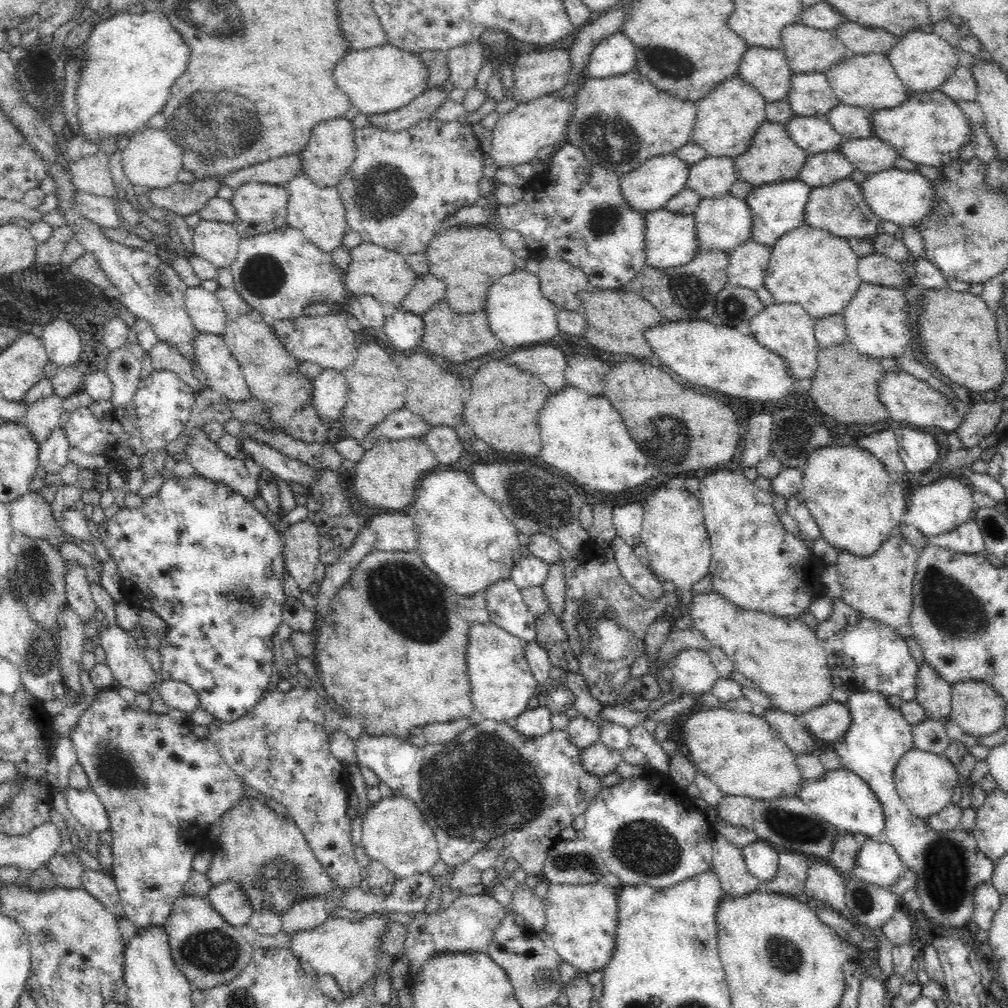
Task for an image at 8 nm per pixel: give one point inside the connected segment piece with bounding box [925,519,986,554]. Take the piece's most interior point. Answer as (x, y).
(968, 538)

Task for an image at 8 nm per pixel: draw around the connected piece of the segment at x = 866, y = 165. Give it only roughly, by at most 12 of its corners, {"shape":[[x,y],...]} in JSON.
{"shape":[[876,137],[846,139],[837,151],[868,174],[895,167],[899,156]]}

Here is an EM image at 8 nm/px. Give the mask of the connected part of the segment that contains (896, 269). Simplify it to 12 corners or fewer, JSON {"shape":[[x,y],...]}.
{"shape":[[879,253],[858,259],[862,283],[906,288],[900,262]]}

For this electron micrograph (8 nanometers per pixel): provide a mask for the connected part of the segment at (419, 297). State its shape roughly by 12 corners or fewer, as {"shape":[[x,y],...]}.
{"shape":[[431,274],[416,279],[399,308],[424,314],[442,301],[446,283]]}

